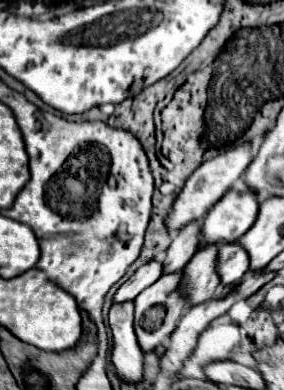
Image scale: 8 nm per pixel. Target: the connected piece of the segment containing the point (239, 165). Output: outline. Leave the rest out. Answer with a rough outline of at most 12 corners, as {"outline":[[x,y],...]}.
{"outline":[[229,148],[193,172],[177,196],[169,232],[203,222],[237,184],[253,148]]}

